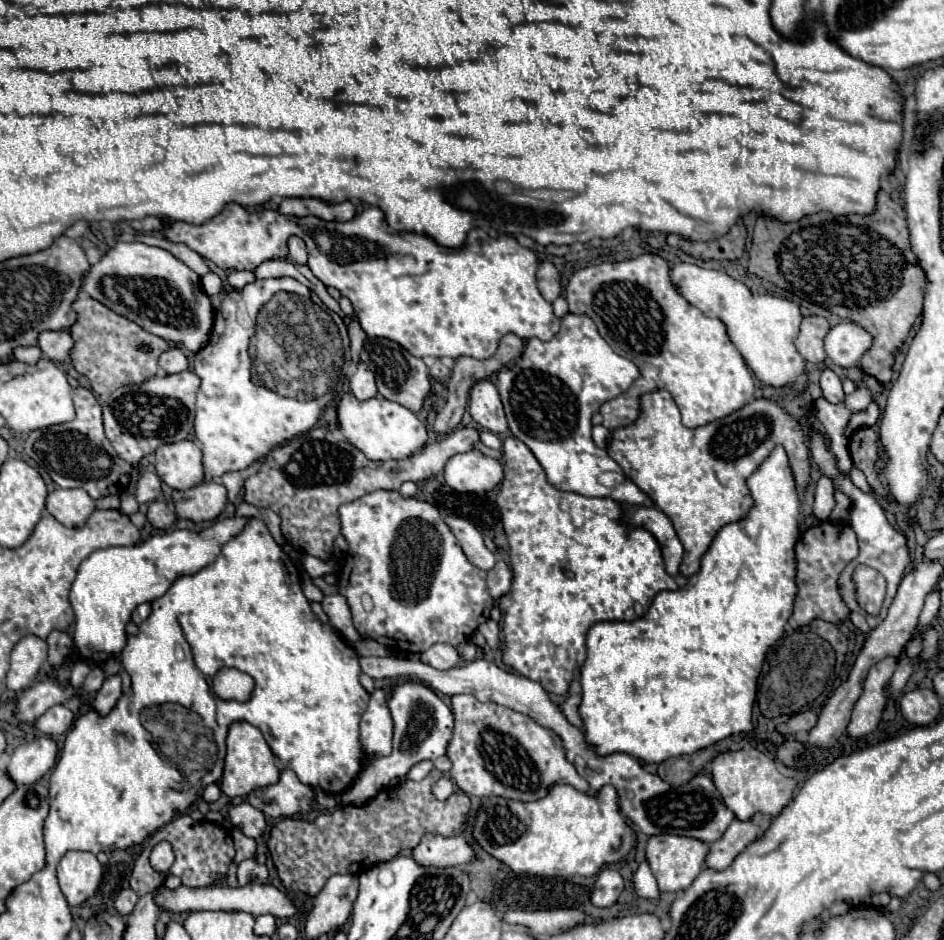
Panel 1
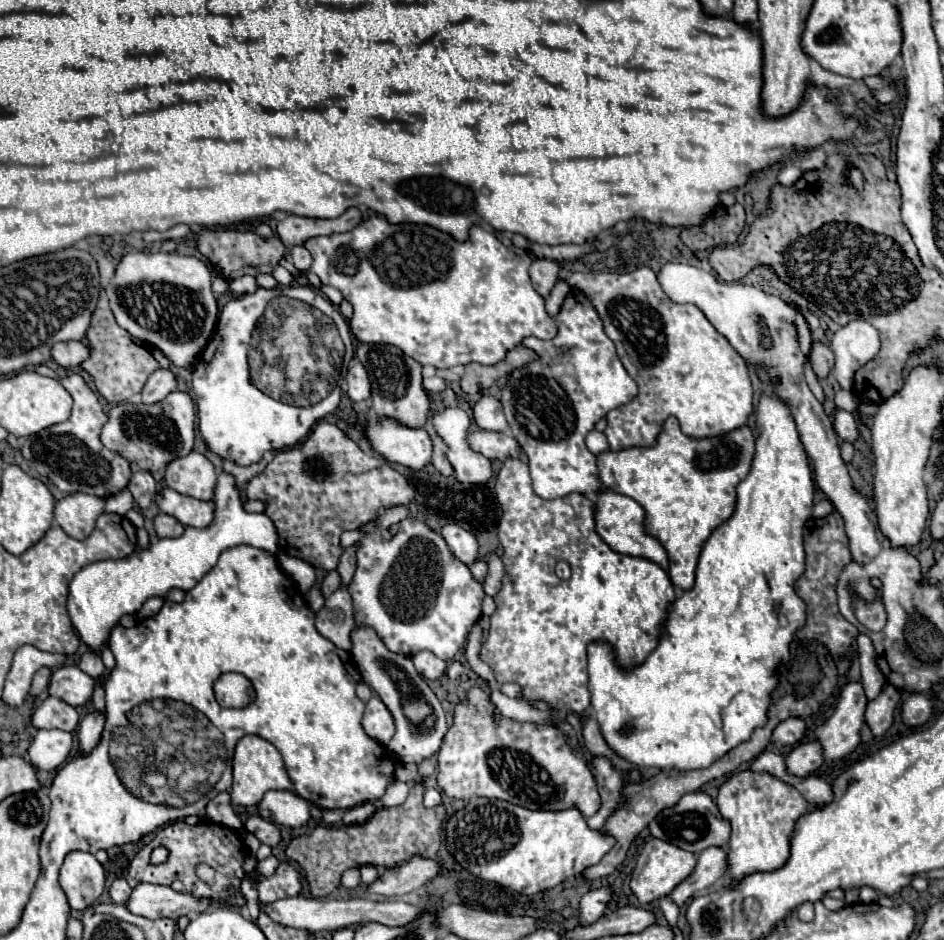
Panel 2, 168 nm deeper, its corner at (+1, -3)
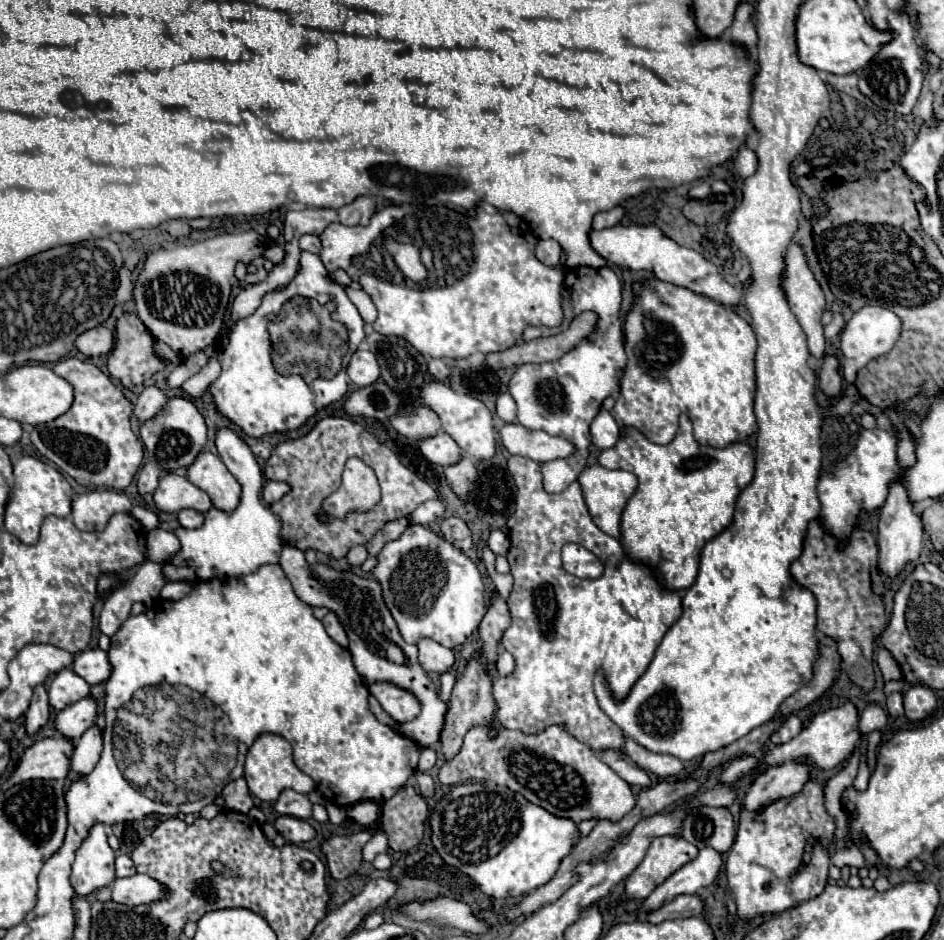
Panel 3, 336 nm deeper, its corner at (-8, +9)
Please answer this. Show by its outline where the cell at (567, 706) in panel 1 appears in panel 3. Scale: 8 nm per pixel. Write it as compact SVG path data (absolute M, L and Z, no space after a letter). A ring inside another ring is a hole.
M627 738L625 742L625 754L629 760L633 760L637 766L641 766L647 772L653 772L659 778L675 778L683 770L683 762L669 754L655 754L637 744L635 740Z

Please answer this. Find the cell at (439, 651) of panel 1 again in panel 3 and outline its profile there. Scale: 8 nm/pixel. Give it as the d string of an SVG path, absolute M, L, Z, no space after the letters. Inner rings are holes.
M431 638L419 640L417 648L419 648L419 664L425 672L443 674L443 672L451 670L455 658L453 658L453 652L449 648L441 646L439 642L435 642Z

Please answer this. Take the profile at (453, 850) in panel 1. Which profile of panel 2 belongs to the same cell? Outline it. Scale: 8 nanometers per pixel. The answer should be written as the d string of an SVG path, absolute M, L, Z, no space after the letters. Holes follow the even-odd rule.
M414 854L410 860L388 868L370 888L368 892L374 896L402 896L408 892L414 892L428 884L432 878L436 878L442 872L442 864L436 858L426 858L420 854Z

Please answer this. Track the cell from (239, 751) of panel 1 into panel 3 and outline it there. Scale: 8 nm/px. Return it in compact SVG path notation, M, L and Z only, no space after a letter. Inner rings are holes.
M261 734L253 742L253 746L247 752L247 760L245 760L245 780L249 784L251 794L265 802L275 802L279 794L287 788L299 794L309 794L311 790L315 790L315 782L295 766L291 744L277 734Z

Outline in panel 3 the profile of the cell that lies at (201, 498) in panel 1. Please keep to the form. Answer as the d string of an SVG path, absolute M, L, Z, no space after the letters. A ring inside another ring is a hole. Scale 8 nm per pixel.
M169 472L159 480L157 490L153 492L153 502L157 510L169 514L177 514L185 508L207 512L213 506L203 490L199 490L185 476L179 476L175 472Z

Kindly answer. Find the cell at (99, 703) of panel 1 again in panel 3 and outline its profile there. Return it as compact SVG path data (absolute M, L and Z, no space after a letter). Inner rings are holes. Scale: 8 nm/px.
M93 726L75 742L75 750L73 750L73 758L71 758L71 770L79 776L89 774L95 768L95 764L99 762L101 748L103 748L103 738L101 738L97 726Z

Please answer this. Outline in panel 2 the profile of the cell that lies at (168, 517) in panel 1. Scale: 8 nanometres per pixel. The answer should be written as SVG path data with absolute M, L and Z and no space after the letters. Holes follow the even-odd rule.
M160 512L154 518L154 530L160 538L174 538L174 536L180 536L184 532L184 526L174 516L168 516L168 514Z

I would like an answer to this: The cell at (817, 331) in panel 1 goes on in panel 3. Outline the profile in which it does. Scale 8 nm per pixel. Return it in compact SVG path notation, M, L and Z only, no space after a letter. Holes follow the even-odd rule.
M827 356L819 374L819 386L827 398L835 398L843 392L843 378L839 374L837 356Z

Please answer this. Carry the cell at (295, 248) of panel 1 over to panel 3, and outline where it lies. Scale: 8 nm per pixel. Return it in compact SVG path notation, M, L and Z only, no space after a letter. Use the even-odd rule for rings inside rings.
M301 236L299 246L301 246L301 250L313 252L313 254L321 252L321 240L319 240L319 236Z

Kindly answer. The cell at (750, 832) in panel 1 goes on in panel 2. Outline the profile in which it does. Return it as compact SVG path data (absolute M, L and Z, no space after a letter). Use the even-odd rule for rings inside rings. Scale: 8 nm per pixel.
M706 848L706 852L700 852L700 860L694 868L694 872L674 888L670 894L672 900L682 906L688 902L696 892L702 892L710 888L716 880L720 880L728 870L728 856L724 848Z

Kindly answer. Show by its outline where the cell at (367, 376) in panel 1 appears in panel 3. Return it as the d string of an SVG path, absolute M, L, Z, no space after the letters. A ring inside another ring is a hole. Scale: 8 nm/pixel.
M357 350L353 352L349 364L347 364L347 376L357 386L369 386L379 378L379 364L373 352L369 350Z

